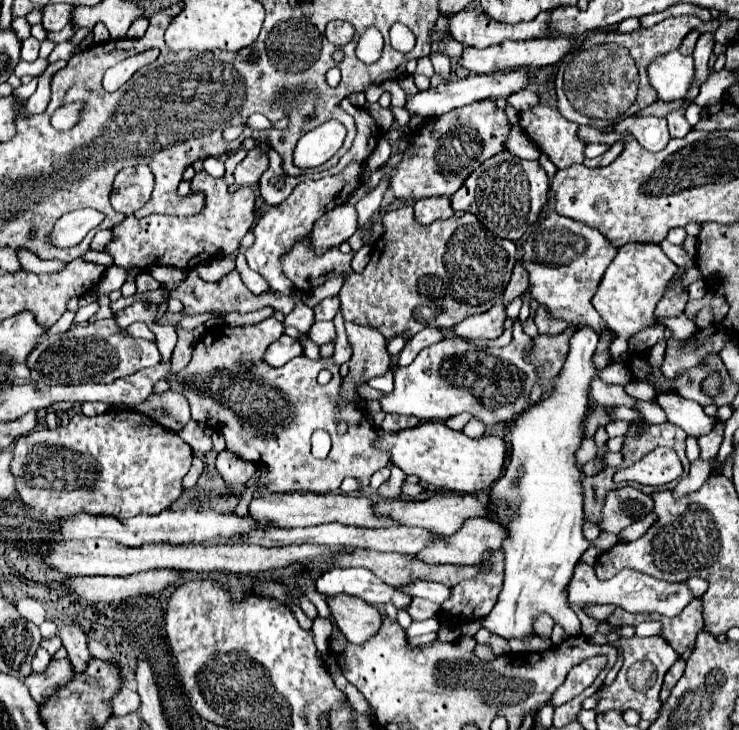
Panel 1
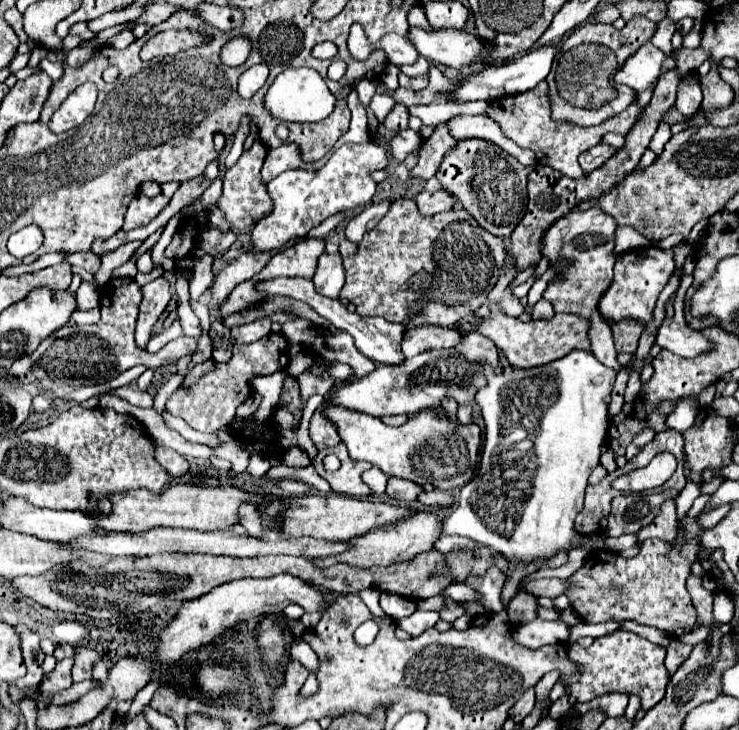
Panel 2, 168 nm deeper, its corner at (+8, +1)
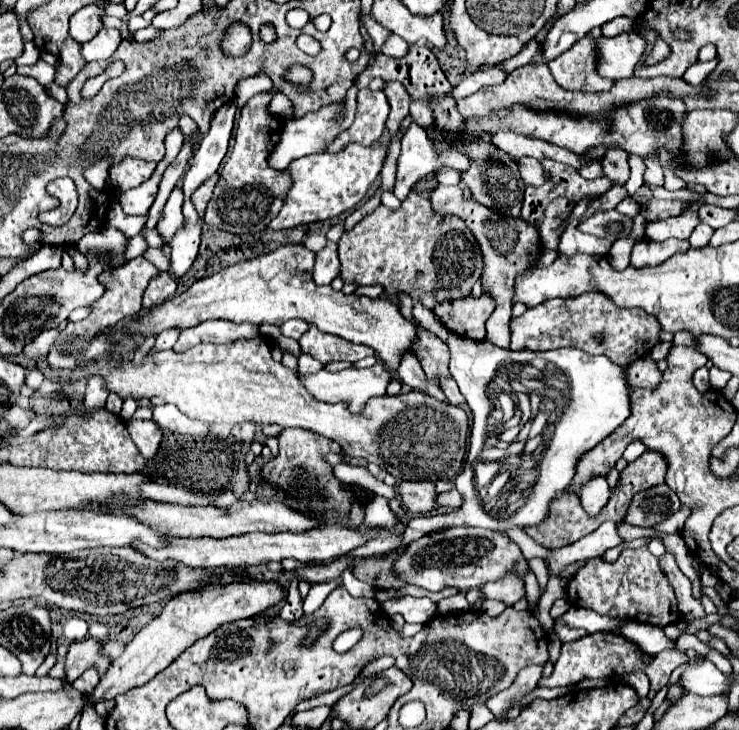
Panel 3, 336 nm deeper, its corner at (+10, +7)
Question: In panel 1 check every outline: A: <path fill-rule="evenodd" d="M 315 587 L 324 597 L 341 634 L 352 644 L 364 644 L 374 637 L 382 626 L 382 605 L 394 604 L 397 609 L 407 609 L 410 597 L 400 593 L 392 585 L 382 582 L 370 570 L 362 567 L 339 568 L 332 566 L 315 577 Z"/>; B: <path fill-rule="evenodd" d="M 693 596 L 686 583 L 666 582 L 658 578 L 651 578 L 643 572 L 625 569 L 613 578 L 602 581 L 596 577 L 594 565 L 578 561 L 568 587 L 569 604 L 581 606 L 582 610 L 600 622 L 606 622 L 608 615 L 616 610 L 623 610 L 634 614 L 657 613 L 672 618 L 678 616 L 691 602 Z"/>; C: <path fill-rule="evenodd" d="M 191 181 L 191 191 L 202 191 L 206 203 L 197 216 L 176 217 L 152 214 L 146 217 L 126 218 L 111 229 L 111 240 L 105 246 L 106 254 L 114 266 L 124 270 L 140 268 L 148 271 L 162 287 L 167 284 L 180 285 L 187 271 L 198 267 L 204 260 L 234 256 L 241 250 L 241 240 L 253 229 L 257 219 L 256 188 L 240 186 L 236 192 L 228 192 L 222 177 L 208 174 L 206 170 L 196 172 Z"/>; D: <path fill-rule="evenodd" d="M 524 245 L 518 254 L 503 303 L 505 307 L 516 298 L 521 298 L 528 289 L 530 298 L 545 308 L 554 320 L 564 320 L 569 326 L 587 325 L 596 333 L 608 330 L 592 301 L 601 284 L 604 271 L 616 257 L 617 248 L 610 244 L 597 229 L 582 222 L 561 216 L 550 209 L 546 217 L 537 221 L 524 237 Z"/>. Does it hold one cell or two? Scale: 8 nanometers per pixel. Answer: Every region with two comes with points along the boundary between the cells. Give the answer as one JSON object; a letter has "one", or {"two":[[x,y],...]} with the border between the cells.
{"A":{"two":[[326,597],[337,593],[346,593],[360,597],[368,603],[381,608]]},"B":{"two":[[582,607],[587,602],[612,603],[617,609]]},"C":{"two":[[147,270],[151,266],[167,265],[182,269],[185,272]]},"D":{"two":[[518,263],[527,273],[528,288]]}}

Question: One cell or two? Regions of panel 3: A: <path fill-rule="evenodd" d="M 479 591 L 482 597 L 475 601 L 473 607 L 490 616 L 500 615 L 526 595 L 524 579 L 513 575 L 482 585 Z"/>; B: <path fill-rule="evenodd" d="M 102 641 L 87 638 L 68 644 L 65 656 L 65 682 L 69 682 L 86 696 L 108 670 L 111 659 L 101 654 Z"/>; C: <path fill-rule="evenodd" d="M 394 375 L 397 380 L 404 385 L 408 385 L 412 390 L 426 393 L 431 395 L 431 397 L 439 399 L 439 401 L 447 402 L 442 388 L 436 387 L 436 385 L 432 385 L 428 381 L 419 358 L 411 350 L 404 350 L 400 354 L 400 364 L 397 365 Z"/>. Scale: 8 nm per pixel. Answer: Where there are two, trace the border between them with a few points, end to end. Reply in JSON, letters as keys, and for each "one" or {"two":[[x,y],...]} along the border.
{"A":{"two":[[508,606],[501,600],[487,599],[481,605],[481,609]]},"B":{"two":[[100,676],[97,668],[94,665],[90,665],[70,683]]},"C":"one"}

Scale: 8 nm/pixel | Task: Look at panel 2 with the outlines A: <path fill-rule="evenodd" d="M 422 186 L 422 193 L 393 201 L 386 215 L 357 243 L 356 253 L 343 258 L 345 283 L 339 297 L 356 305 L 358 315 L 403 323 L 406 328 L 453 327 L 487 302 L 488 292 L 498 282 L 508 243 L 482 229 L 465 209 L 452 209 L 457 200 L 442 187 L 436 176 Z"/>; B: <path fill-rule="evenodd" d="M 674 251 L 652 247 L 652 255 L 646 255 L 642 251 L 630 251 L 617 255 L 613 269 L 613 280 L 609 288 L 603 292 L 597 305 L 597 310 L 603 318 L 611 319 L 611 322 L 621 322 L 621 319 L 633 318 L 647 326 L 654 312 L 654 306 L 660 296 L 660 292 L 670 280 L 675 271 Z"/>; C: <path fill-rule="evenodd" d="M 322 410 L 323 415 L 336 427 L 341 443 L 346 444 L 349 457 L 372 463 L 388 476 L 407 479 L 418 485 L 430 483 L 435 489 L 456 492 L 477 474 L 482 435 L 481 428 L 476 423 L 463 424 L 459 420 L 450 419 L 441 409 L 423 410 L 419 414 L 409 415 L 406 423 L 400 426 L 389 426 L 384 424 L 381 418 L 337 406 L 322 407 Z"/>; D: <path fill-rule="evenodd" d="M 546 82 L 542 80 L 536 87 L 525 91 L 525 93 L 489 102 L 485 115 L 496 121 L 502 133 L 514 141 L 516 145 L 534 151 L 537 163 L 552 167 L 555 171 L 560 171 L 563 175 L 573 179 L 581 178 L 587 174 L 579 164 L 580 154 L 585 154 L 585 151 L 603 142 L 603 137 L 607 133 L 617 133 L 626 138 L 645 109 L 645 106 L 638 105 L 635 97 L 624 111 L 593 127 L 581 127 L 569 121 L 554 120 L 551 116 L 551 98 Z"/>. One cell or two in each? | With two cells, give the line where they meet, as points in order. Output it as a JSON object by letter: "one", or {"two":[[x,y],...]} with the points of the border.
{"A":{"two":[[413,196],[414,205],[422,214],[431,215],[451,210]]},"B":"one","C":"one","D":"one"}

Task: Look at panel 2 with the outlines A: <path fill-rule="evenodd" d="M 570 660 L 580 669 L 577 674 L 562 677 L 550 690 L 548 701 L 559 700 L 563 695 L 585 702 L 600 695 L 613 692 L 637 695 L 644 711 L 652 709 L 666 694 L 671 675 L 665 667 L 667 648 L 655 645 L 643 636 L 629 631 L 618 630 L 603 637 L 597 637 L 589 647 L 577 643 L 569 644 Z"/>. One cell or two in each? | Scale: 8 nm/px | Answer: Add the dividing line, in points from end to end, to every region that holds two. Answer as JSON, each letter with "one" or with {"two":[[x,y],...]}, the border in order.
{"A":"one"}

